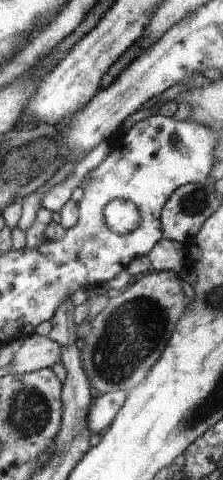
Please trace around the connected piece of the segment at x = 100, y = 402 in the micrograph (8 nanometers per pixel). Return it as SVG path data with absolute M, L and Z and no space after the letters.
M125 392L95 394L91 408L89 408L89 414L87 414L87 428L89 428L91 435L101 434L109 428L126 398L127 393Z

